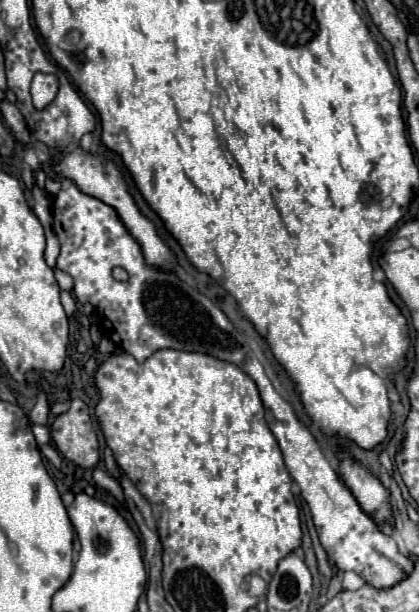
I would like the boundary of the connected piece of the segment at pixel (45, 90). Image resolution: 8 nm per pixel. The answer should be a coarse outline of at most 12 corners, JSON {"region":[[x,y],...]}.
{"region":[[37,72],[31,82],[33,104],[47,106],[59,90],[55,74]]}

